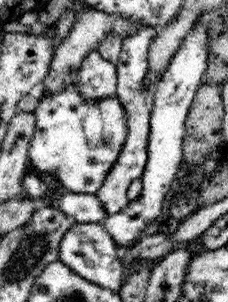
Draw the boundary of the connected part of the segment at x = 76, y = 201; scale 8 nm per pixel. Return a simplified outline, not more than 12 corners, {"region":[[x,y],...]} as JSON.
{"region":[[64,194],[59,208],[74,223],[108,216],[92,194]]}

